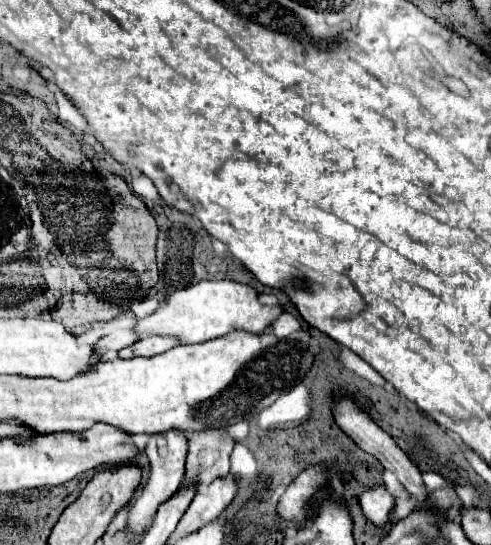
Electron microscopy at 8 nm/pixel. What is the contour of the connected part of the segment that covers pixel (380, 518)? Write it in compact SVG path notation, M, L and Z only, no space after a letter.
M377 486L373 490L363 492L359 502L361 502L361 508L363 508L365 516L375 526L381 528L385 522L389 522L389 512L393 508L393 498L387 494L387 490L383 486Z

